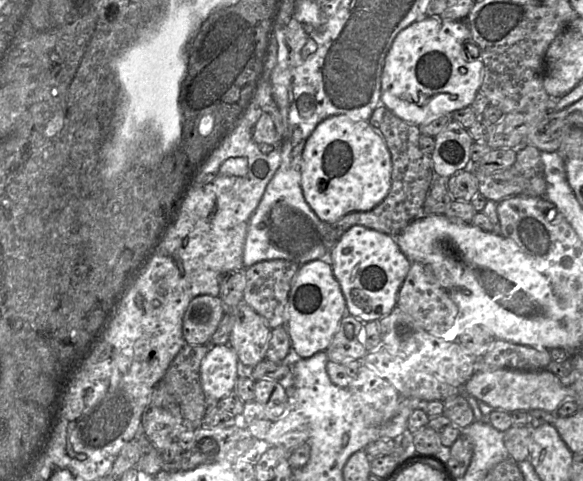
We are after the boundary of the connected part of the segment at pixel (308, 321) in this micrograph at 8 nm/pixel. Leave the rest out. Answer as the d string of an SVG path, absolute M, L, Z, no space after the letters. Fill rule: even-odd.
M317 260L301 266L292 281L287 306L286 330L295 358L309 359L326 352L346 315L346 300L331 265Z

